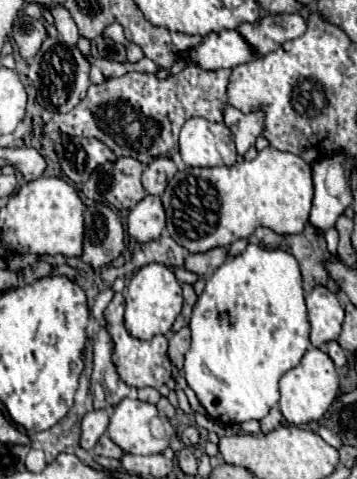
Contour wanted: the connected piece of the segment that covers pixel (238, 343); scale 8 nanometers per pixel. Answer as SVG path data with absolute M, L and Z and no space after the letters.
M247 245L247 249L243 253L239 253L237 257L229 257L209 279L205 285L205 291L199 295L195 307L193 307L193 315L189 321L189 329L191 329L191 347L185 353L185 379L187 385L195 391L197 399L201 401L201 405L205 407L205 411L217 419L223 425L235 425L235 423L245 423L251 419L263 419L271 407L277 405L279 401L279 379L283 373L287 373L289 369L297 367L301 357L305 355L305 351L311 347L309 339L309 319L307 319L307 307L305 307L304 289L301 287L301 271L297 265L297 259L291 253L285 253L281 249L265 249L259 245Z

